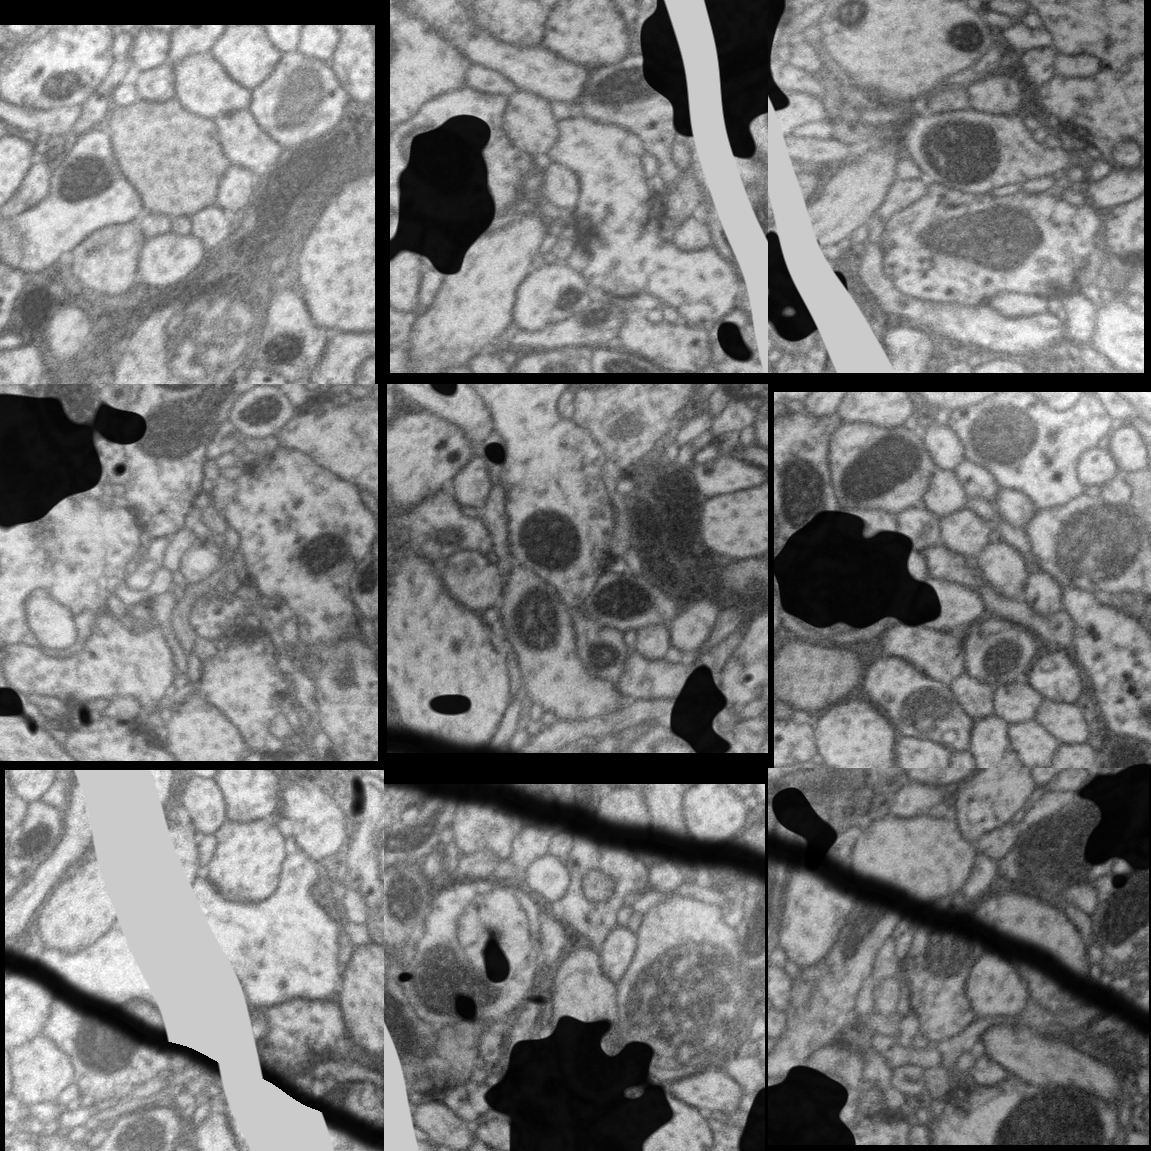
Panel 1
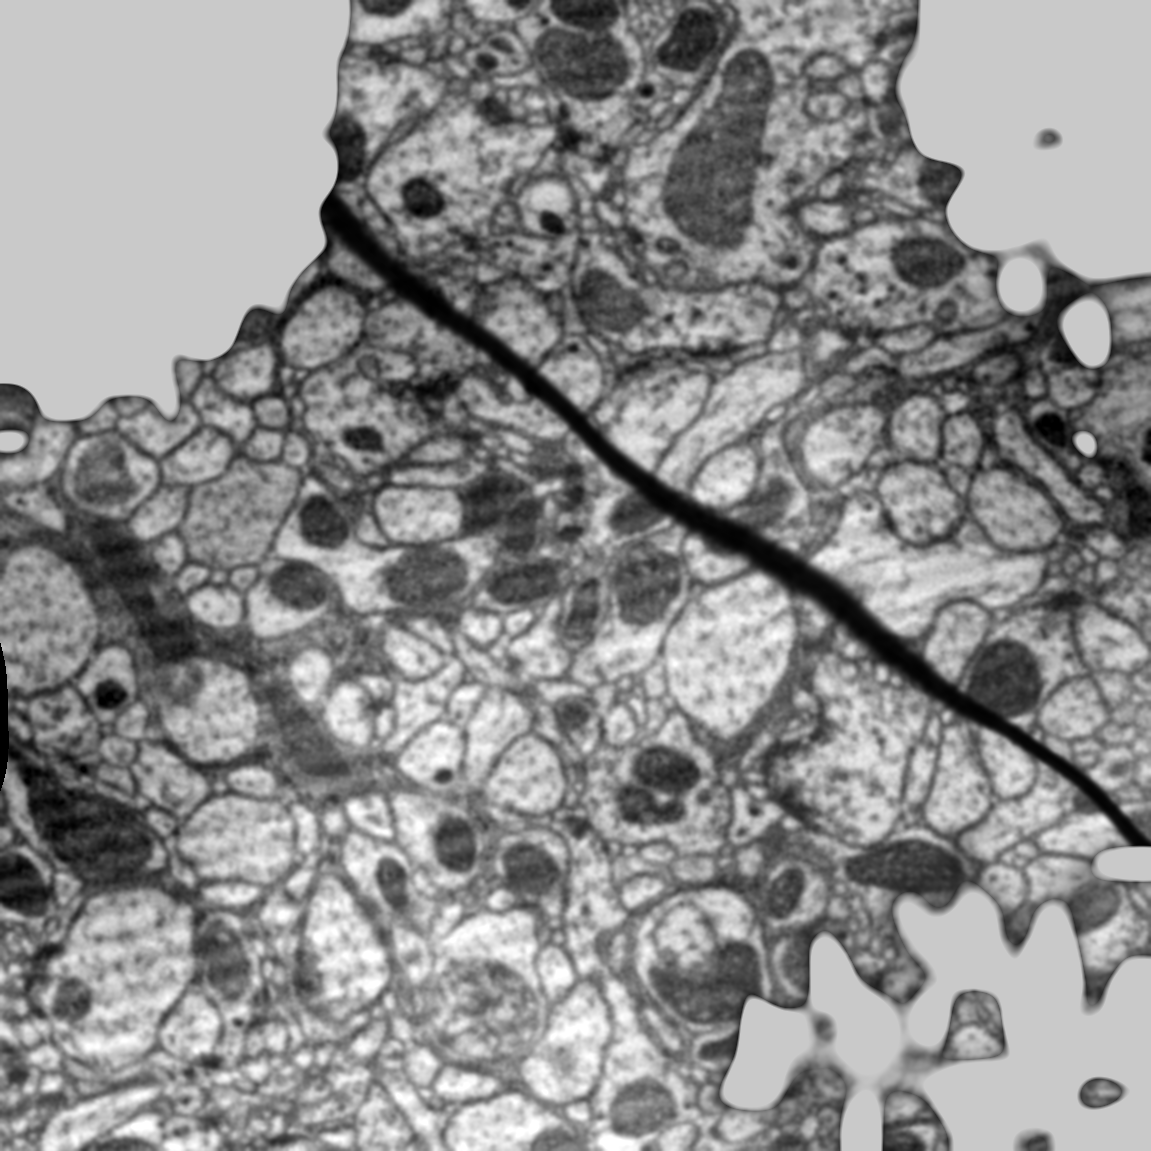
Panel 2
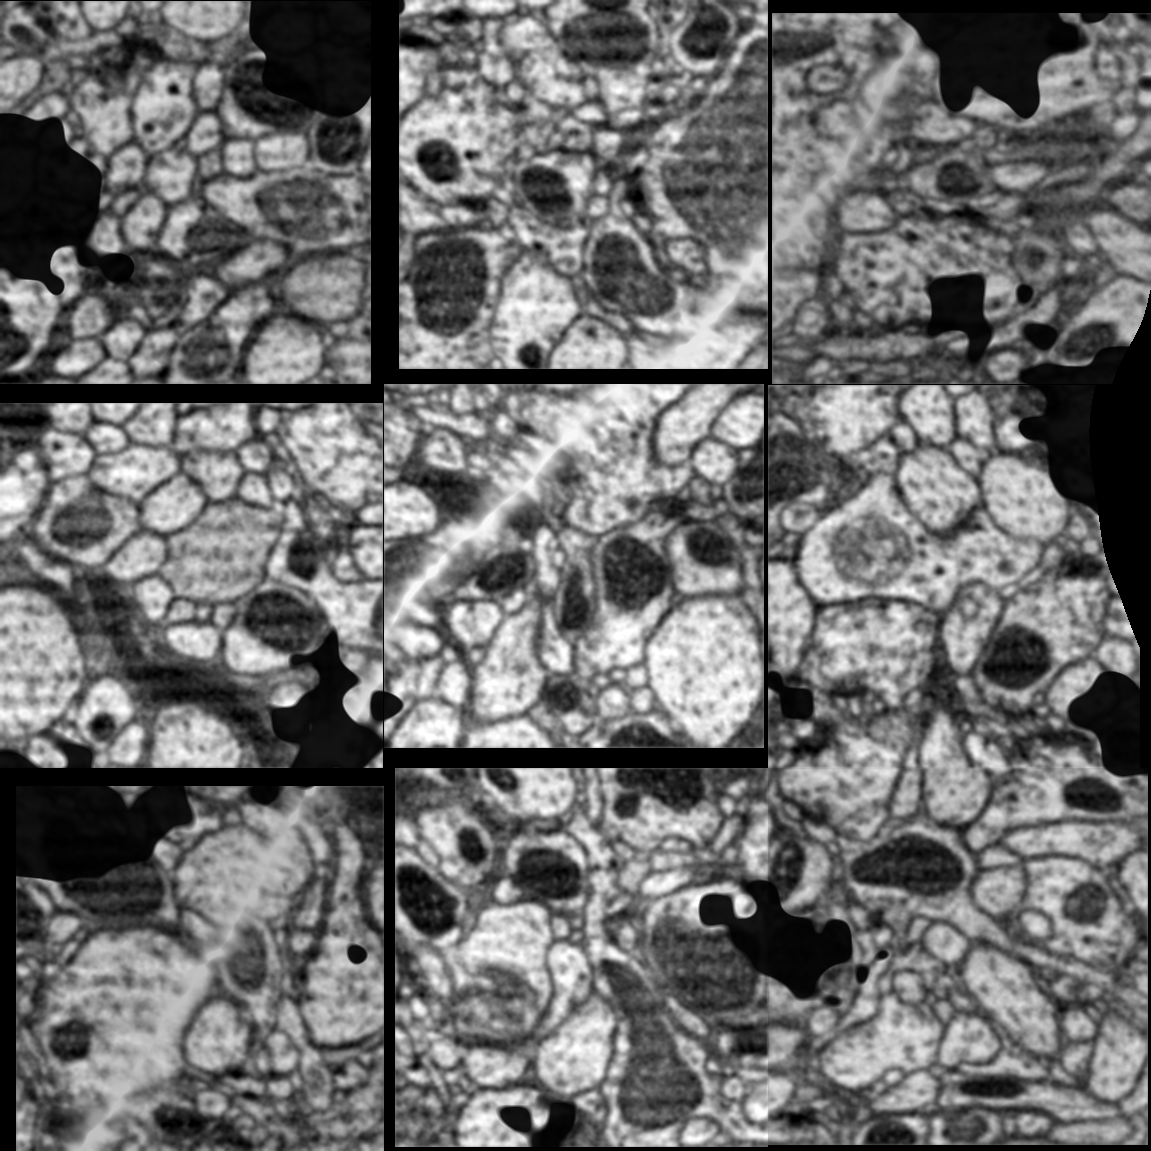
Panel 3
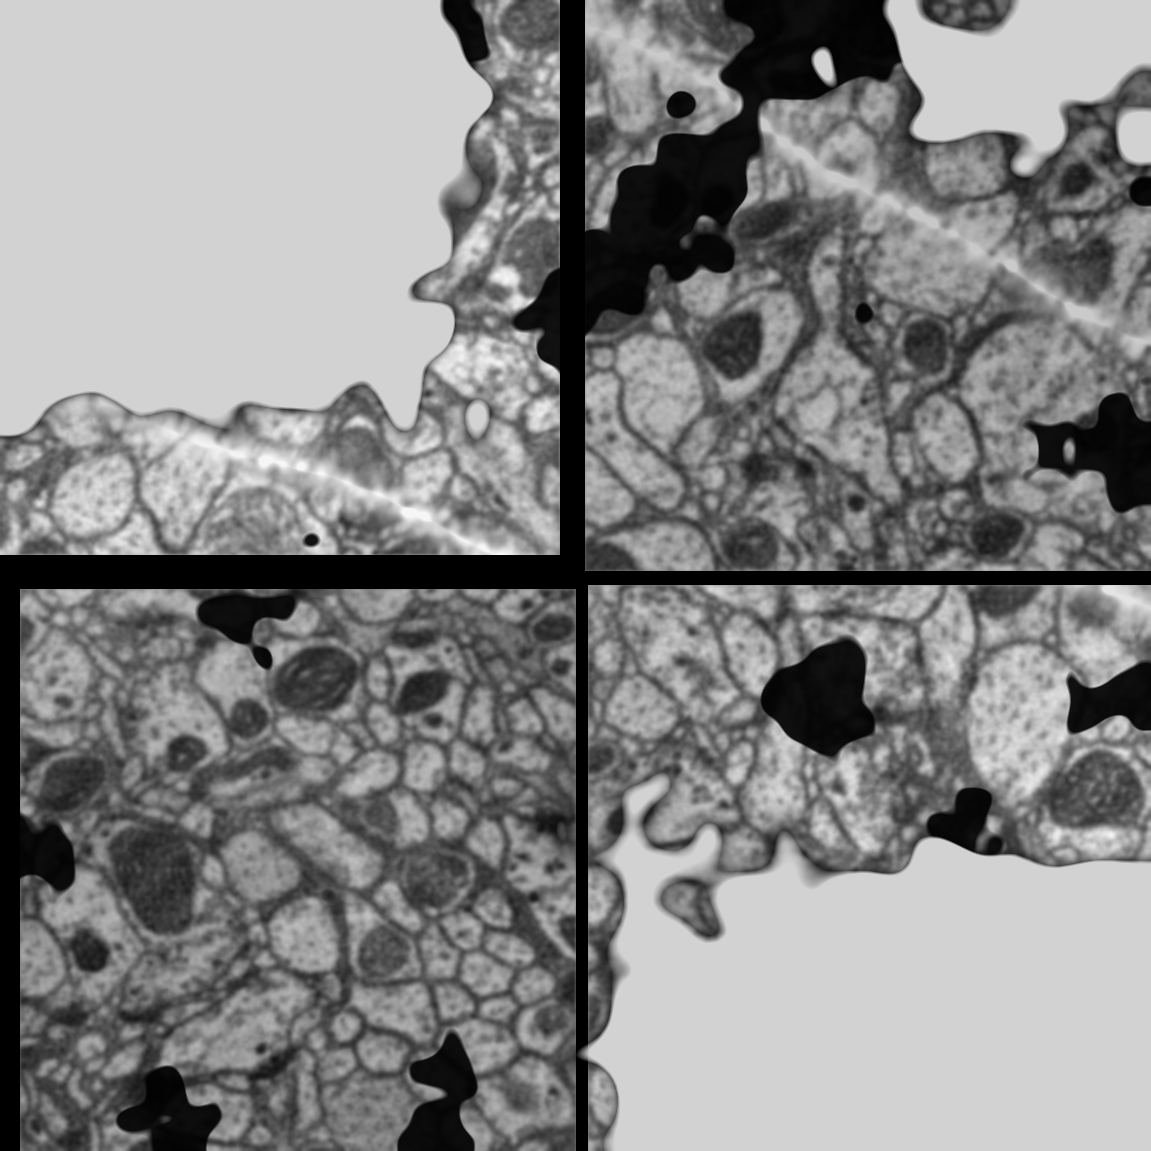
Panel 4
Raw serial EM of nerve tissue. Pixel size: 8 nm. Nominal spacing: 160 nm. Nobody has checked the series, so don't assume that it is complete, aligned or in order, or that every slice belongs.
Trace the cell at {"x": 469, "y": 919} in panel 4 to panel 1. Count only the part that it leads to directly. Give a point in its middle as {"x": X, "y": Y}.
{"x": 1015, "y": 702}

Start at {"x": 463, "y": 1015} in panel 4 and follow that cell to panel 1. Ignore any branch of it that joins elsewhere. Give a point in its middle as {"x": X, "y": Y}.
{"x": 989, "y": 748}

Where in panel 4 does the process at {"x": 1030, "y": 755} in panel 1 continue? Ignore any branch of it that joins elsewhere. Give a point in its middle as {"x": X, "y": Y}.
{"x": 481, "y": 976}

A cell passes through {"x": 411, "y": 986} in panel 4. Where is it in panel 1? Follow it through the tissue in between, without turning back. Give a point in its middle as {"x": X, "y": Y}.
{"x": 922, "y": 765}

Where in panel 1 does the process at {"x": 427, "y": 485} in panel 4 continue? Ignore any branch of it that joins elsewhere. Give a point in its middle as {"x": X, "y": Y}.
{"x": 472, "y": 485}

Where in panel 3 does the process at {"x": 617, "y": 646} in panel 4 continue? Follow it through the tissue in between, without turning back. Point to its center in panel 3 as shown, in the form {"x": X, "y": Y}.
{"x": 1116, "y": 655}

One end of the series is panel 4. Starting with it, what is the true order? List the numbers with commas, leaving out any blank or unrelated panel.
4, 3, 2, 1

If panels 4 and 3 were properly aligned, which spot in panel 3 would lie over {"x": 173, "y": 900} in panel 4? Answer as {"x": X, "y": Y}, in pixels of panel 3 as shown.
{"x": 438, "y": 302}

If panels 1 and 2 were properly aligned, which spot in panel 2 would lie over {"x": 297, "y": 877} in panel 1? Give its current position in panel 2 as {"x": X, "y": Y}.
{"x": 861, "y": 508}

